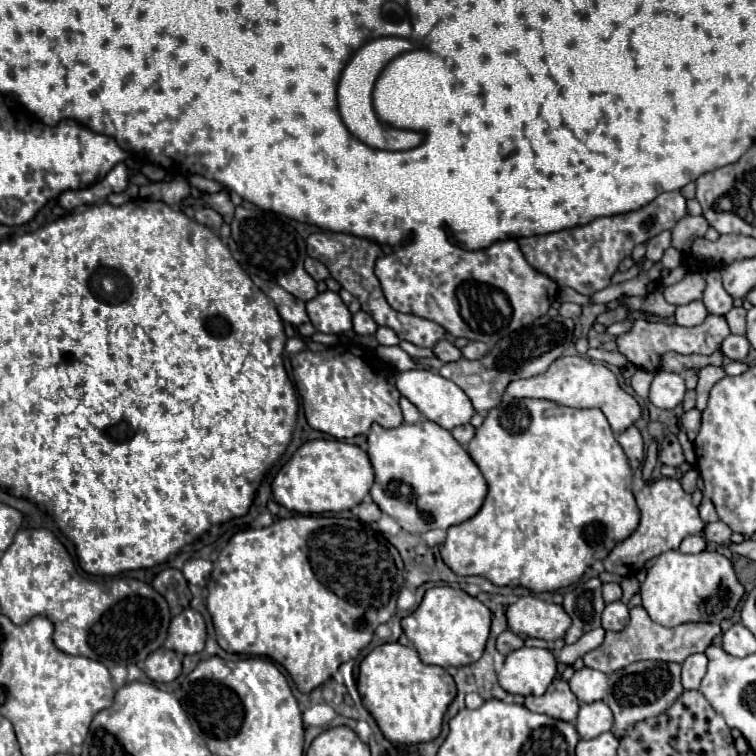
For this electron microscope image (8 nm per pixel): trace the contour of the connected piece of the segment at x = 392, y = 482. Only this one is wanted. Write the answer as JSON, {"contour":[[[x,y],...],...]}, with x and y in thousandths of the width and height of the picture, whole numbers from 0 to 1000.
{"contour":[[[556,557],[548,562],[532,560],[521,567],[508,567],[503,562],[492,562],[487,573],[487,604],[497,623],[495,642],[489,647],[489,657],[495,665],[516,684],[526,689],[526,694],[540,705],[563,705],[569,700],[593,700],[606,694],[638,671],[643,657],[643,636],[632,620],[632,615],[622,607],[619,597],[595,575],[595,570],[585,567],[571,557]]]}

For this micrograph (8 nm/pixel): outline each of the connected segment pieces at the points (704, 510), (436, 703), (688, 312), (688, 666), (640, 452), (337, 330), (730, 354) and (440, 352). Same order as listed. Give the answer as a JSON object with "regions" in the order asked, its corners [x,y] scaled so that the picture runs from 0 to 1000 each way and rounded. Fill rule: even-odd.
{"regions":[[[[929,660],[929,665],[926,665],[926,684],[929,684],[929,689],[931,692],[939,692],[939,689],[950,689],[950,681],[947,681],[947,676],[944,676],[944,668],[942,668],[942,663],[939,660]]],[[[508,851],[495,856],[476,877],[474,917],[481,935],[497,951],[508,975],[519,983],[558,983],[582,972],[585,948],[603,922],[601,898],[579,880],[556,874],[545,856]]],[[[915,398],[915,401],[899,403],[894,409],[894,427],[905,430],[905,433],[926,430],[934,419],[937,419],[937,411],[934,411],[934,406],[931,406],[929,398]]],[[[918,864],[915,869],[907,869],[902,877],[902,906],[905,911],[923,911],[926,901],[934,890],[937,872],[931,864]]],[[[833,562],[825,573],[815,575],[815,583],[823,589],[823,594],[833,610],[833,618],[836,620],[849,618],[849,612],[852,612],[852,581],[849,581],[844,565]]],[[[442,385],[421,388],[413,398],[405,401],[407,419],[418,438],[450,443],[466,438],[466,417],[460,406],[452,401],[450,390]]],[[[963,443],[955,451],[955,467],[968,478],[984,478],[992,464],[992,454],[981,443]]],[[[585,448],[585,451],[579,451],[579,454],[574,456],[574,467],[577,467],[577,472],[579,472],[582,478],[587,478],[587,480],[611,475],[611,464],[608,464],[606,459],[601,459],[601,456],[598,456],[595,451],[590,451],[590,448]]]]}

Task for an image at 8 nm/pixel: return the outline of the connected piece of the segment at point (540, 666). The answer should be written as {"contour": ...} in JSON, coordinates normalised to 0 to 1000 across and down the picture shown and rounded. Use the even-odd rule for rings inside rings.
{"contour":[[[693,856],[677,861],[664,888],[659,890],[659,903],[672,917],[688,919],[720,919],[725,906],[735,893],[735,872],[728,858]]]}

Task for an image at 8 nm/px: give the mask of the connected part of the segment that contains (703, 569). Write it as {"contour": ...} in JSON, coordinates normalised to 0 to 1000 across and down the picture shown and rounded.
{"contour":[[[881,729],[868,737],[857,753],[854,769],[847,774],[849,803],[862,821],[878,829],[894,829],[913,821],[952,824],[968,816],[974,800],[984,787],[984,776],[976,771],[966,739],[947,729],[929,729],[923,734],[905,734],[899,729]]]}

